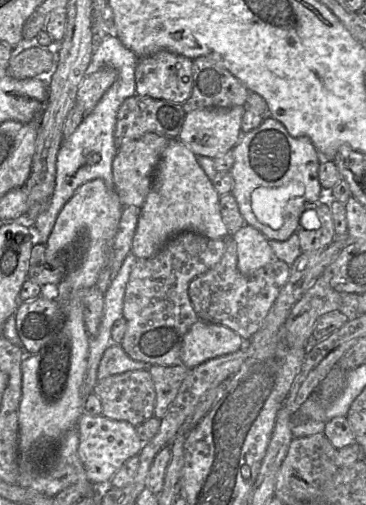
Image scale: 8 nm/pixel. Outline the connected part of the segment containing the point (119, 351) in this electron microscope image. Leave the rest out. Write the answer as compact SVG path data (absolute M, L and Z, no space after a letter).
M111 342L98 365L97 380L127 371L148 369L150 364L132 359L120 344Z

